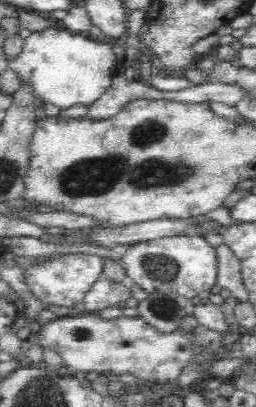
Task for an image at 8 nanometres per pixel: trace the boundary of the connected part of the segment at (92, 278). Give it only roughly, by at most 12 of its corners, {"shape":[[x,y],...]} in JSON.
{"shape":[[96,256],[53,258],[23,274],[43,306],[70,308],[102,277]]}

